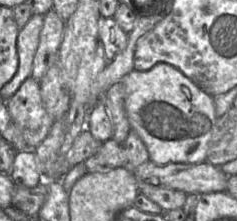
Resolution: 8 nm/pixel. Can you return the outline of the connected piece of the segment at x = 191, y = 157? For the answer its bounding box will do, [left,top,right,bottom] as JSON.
[122,62,216,165]

